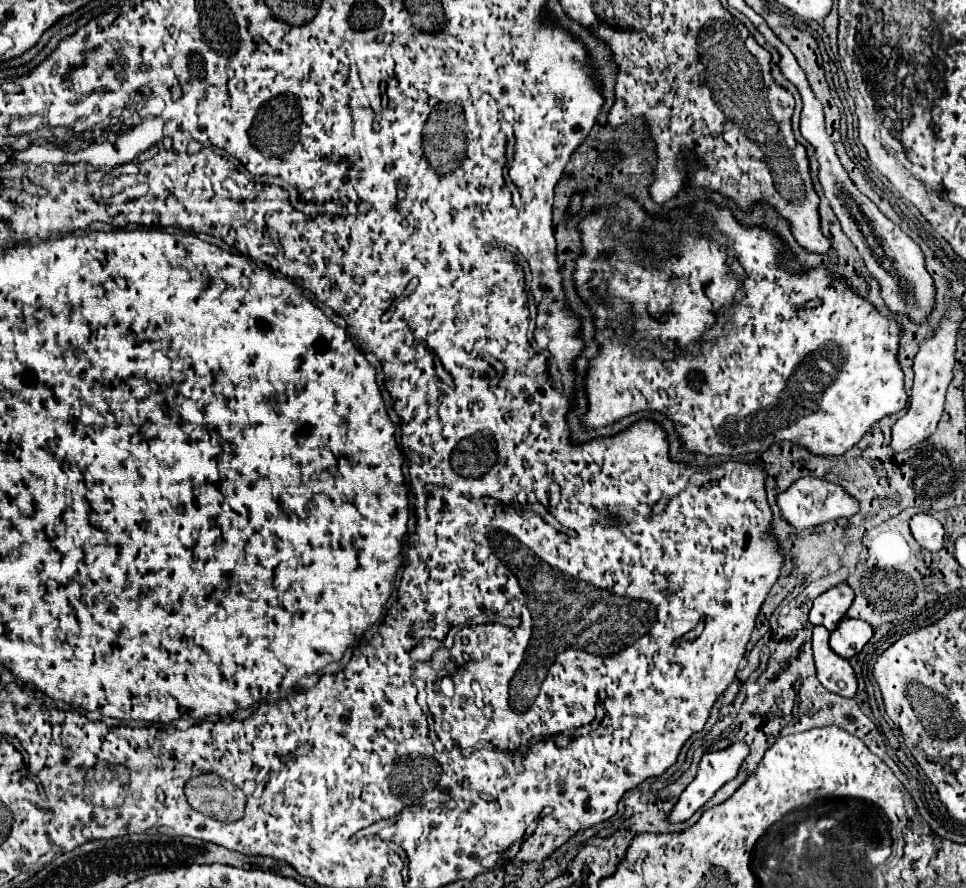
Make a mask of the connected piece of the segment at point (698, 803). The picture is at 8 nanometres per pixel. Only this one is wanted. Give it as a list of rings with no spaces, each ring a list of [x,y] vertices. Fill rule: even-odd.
[[[736,742],[720,752],[704,754],[698,766],[698,776],[692,780],[692,784],[688,784],[676,806],[668,812],[668,824],[680,824],[688,820],[698,808],[702,808],[714,796],[716,790],[720,790],[738,774],[746,754],[748,746],[742,742]]]

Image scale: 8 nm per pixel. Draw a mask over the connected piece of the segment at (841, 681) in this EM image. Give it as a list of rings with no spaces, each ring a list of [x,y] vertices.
[[[814,626],[812,648],[814,648],[818,680],[826,690],[840,694],[844,698],[854,698],[858,692],[858,680],[856,680],[854,668],[850,666],[848,660],[832,652],[828,638],[830,638],[830,632],[826,628]]]

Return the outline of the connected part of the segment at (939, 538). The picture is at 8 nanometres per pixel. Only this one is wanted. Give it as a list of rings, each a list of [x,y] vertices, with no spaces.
[[[916,514],[910,520],[910,530],[914,540],[928,552],[938,552],[944,542],[944,528],[942,524],[928,516],[928,514]]]

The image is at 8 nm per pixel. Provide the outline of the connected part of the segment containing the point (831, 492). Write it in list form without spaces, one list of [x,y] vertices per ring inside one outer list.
[[[800,478],[800,480],[796,480],[786,492],[776,496],[776,502],[778,502],[782,518],[790,526],[794,526],[796,530],[812,528],[812,526],[832,522],[832,520],[838,520],[838,518],[850,518],[858,512],[858,502],[852,496],[846,496],[842,486],[820,480],[820,478]]]

